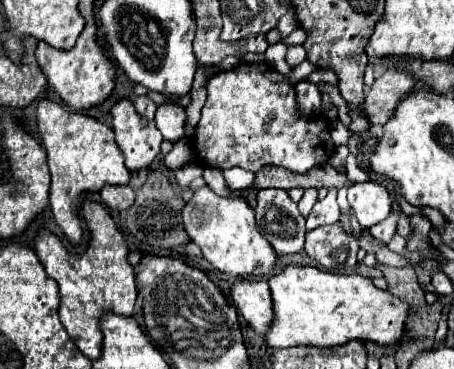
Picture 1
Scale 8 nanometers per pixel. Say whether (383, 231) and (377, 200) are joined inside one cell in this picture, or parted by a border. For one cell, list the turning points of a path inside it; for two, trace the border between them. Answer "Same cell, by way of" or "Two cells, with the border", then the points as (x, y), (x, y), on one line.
Two cells, with the border (370, 229), (374, 225), (377, 225), (379, 222), (385, 221), (385, 218), (388, 218), (388, 215), (393, 212)

